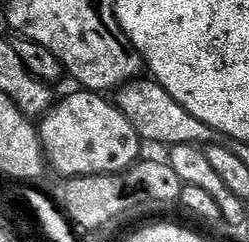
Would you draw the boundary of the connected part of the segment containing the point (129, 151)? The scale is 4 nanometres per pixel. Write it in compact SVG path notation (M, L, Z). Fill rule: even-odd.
M85 88L75 89L75 94L70 94L66 99L55 101L54 105L46 111L44 117L41 119L40 125L38 126L38 139L42 142L42 150L46 153L46 160L51 171L54 170L58 174L62 174L63 179L68 178L79 178L80 176L92 176L100 174L117 174L120 171L126 170L128 167L139 161L141 157L140 148L142 148L142 141L138 133L132 124L128 123L127 117L115 106L107 97L104 97L101 93L93 93Z

